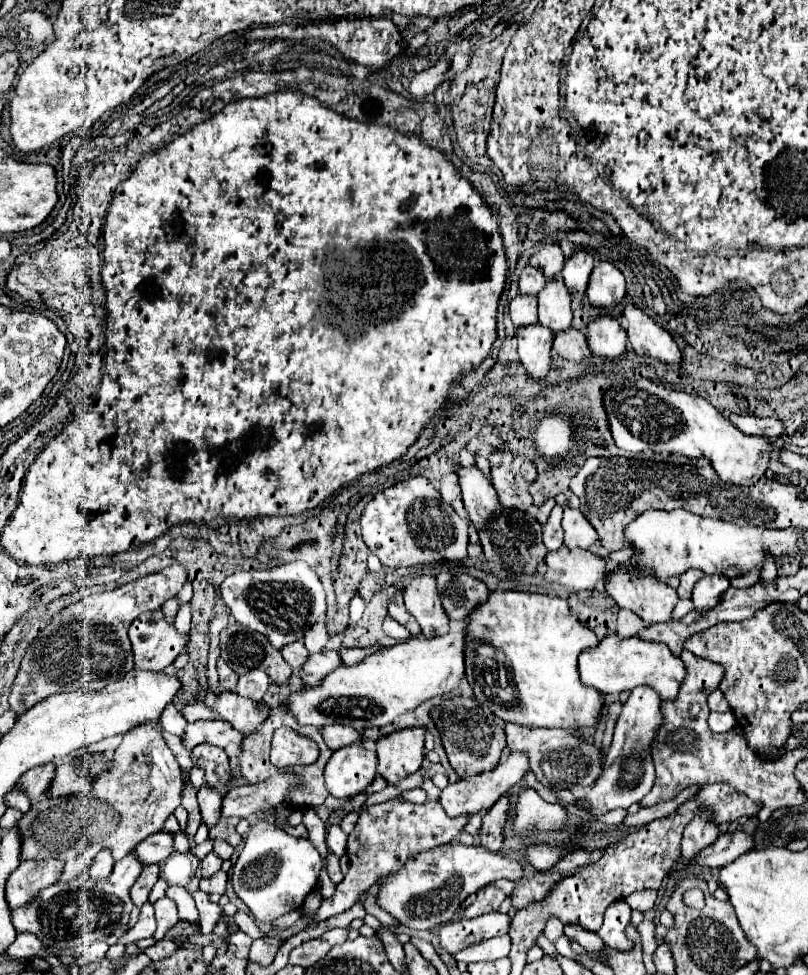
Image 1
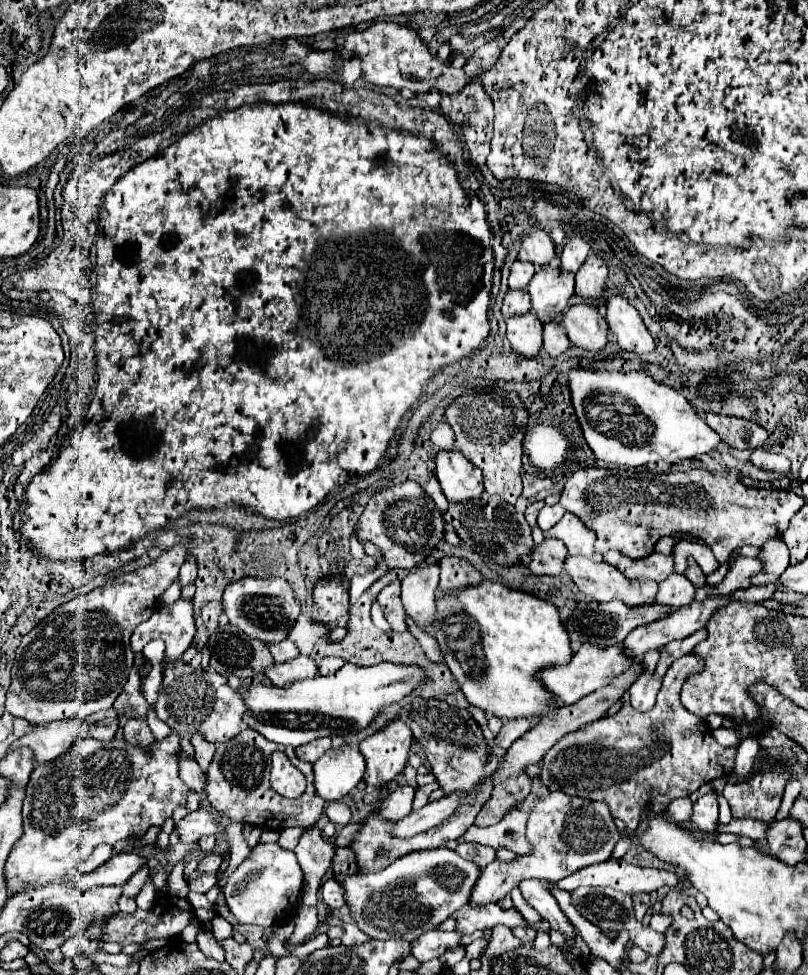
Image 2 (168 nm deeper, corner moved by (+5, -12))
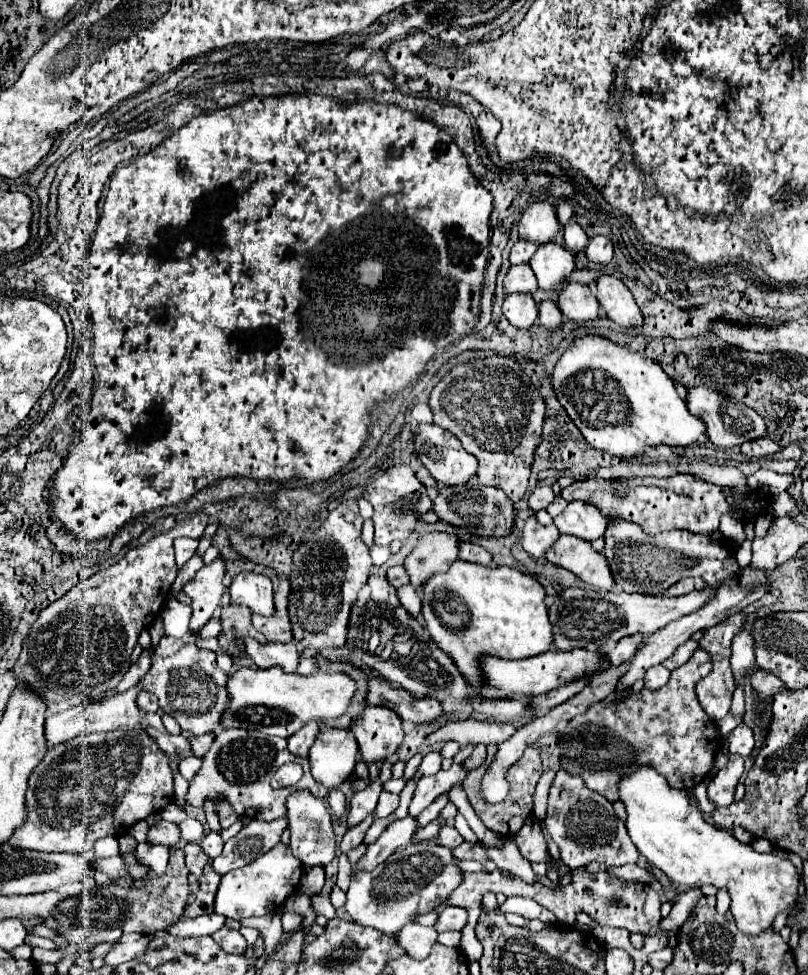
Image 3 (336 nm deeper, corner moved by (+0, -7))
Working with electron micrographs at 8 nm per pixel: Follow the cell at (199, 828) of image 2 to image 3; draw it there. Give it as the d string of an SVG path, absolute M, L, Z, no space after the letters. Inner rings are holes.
M158 821L148 829L146 843L148 845L164 845L164 847L176 847L180 841L180 829L176 823Z

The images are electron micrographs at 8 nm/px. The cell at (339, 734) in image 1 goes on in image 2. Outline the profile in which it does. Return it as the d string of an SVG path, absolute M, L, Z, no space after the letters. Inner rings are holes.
M325 738L325 740L309 742L309 744L303 744L301 748L295 748L295 754L297 754L301 760L317 762L329 748L331 748L331 738Z

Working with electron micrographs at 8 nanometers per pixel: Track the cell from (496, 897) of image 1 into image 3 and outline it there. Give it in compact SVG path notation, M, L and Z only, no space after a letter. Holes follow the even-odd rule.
M560 769L552 783L548 795L548 815L546 829L550 839L560 839L560 859L568 869L584 867L592 861L604 863L608 867L618 867L626 863L636 863L640 853L628 837L624 823L616 817L612 803L588 789L578 775L570 775Z

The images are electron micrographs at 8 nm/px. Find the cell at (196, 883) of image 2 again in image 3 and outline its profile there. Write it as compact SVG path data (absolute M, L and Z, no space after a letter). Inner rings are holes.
M186 843L184 853L186 853L186 867L188 867L188 871L190 871L194 877L202 875L202 867L204 867L210 859L204 855L204 851L200 849L200 845L198 845L198 843Z

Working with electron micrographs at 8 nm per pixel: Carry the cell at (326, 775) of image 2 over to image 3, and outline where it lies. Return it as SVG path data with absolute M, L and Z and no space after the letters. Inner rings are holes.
M322 729L310 747L308 759L312 777L328 789L334 789L354 773L358 743L352 731Z

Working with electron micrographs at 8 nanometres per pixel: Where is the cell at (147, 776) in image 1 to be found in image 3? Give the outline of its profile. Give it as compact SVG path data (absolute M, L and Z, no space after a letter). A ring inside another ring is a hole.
M140 691L136 703L146 713L156 713L158 711L158 699L154 699L154 695L150 695L148 691Z

